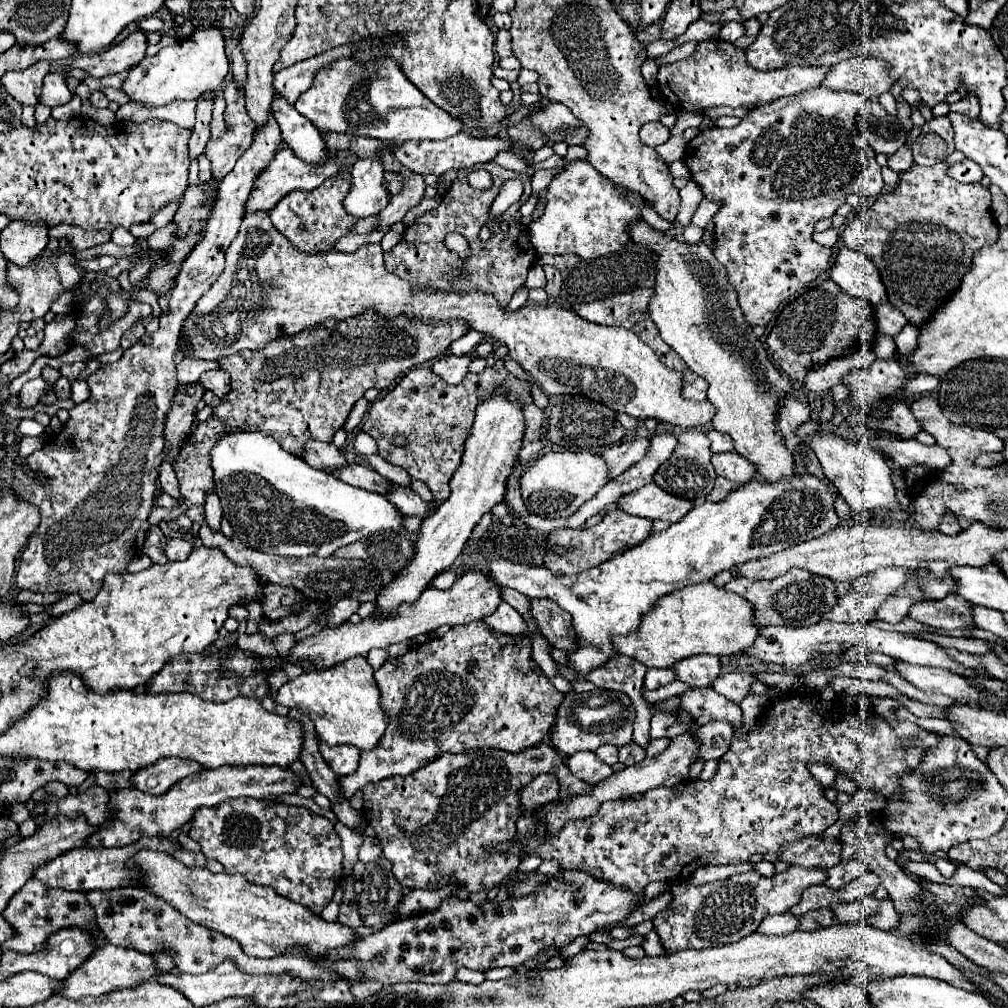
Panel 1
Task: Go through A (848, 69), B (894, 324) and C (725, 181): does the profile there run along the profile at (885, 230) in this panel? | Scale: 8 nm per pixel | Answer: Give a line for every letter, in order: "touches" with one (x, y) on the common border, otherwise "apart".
A: apart
B: touches (899, 310)
C: touches (878, 194)

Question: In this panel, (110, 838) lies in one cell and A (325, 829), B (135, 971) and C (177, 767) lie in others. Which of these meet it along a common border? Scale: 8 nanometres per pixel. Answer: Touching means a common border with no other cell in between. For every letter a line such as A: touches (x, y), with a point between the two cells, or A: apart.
A: touches (229, 799)
B: apart
C: touches (169, 787)

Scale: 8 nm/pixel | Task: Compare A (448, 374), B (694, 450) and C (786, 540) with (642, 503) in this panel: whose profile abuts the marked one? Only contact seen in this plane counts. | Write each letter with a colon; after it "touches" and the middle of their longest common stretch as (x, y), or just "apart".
A: apart
B: touches (671, 493)
C: touches (683, 515)

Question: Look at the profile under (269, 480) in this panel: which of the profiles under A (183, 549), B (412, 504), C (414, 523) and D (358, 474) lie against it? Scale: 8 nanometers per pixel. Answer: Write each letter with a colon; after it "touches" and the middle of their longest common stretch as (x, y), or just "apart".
A: apart
B: touches (393, 505)
C: touches (401, 522)
D: touches (355, 485)

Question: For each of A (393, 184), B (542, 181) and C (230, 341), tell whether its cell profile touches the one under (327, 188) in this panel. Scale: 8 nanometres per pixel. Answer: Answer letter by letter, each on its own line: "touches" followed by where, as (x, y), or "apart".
A: apart
B: apart
C: touches (290, 240)

